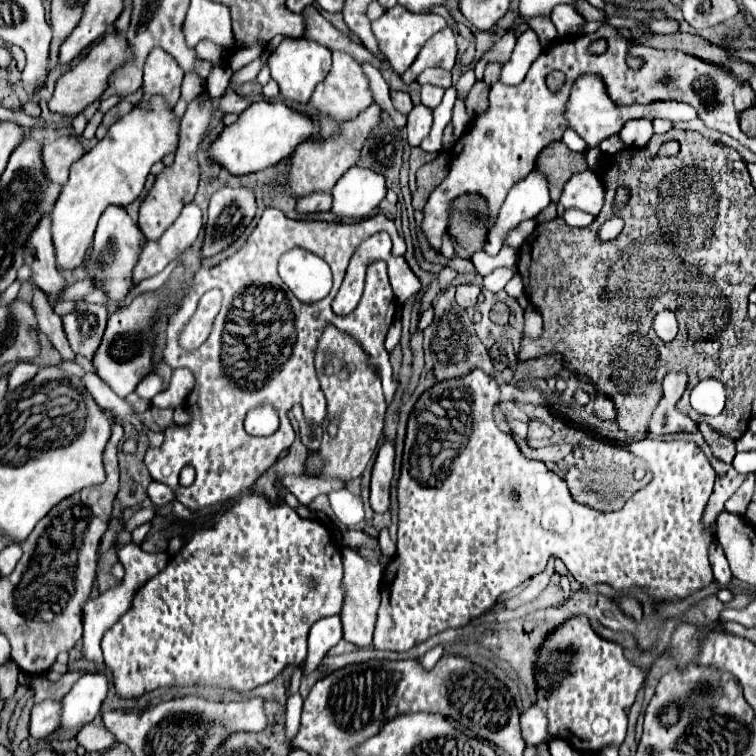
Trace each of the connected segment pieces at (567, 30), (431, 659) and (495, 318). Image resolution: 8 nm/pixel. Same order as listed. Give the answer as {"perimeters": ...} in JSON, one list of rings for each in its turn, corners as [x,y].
{"perimeters":[[[[562,4],[562,6],[556,6],[552,10],[552,22],[558,30],[560,36],[568,36],[568,34],[576,34],[582,30],[582,26],[586,24],[584,16],[576,12],[574,6],[568,6],[568,4]]],[[[436,646],[436,648],[432,648],[430,652],[426,652],[426,654],[420,658],[420,664],[424,666],[424,670],[432,670],[432,668],[436,666],[436,662],[438,662],[442,656],[444,656],[442,646]]],[[[496,302],[496,304],[492,306],[492,310],[490,310],[490,320],[496,324],[507,325],[509,316],[508,306],[506,306],[504,302]]]]}

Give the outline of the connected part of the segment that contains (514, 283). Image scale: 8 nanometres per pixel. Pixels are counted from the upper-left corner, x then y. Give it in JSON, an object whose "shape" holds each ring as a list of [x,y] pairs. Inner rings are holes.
{"shape":[[[516,272],[514,274],[514,278],[506,284],[506,288],[504,288],[506,292],[508,292],[508,296],[512,296],[512,298],[518,298],[518,296],[522,296],[524,294],[524,282],[520,280],[520,274]]]}

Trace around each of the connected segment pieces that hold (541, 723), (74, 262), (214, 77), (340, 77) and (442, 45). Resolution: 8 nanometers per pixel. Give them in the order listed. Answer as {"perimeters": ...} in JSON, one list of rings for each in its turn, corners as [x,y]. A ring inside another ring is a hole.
{"perimeters":[[[[530,706],[522,716],[520,716],[520,726],[522,726],[522,736],[526,744],[540,744],[546,738],[546,716],[540,708]]],[[[156,96],[152,98],[152,104],[148,104],[146,110],[138,108],[136,104],[130,114],[122,116],[116,124],[110,126],[104,140],[100,140],[90,152],[86,152],[80,160],[76,160],[76,164],[72,164],[70,178],[62,186],[60,196],[52,210],[52,240],[54,240],[54,250],[56,250],[56,264],[62,270],[74,270],[74,268],[84,266],[86,252],[92,246],[92,236],[96,232],[96,224],[102,212],[116,200],[122,200],[122,206],[128,206],[130,202],[134,202],[144,188],[144,182],[146,182],[146,176],[152,164],[162,160],[164,154],[176,150],[176,142],[178,142],[178,122],[172,114],[172,108],[168,108],[162,102],[162,98]]],[[[226,64],[212,68],[212,72],[210,72],[210,76],[208,76],[208,82],[206,82],[208,92],[210,92],[212,98],[220,98],[220,96],[224,94],[230,76],[232,76],[232,70],[230,70],[230,66],[226,66]]],[[[332,52],[332,68],[330,68],[328,76],[324,78],[324,82],[320,82],[316,86],[316,90],[310,98],[310,104],[318,114],[328,116],[336,122],[352,120],[360,112],[364,112],[372,104],[372,94],[366,92],[366,78],[362,74],[360,64],[350,60],[348,54],[344,54],[344,52]]],[[[446,26],[444,30],[436,32],[436,36],[428,40],[428,44],[424,44],[424,48],[418,54],[418,60],[400,78],[404,84],[412,84],[420,76],[422,70],[430,66],[452,70],[454,62],[456,62],[456,38],[454,38],[454,30]]]]}

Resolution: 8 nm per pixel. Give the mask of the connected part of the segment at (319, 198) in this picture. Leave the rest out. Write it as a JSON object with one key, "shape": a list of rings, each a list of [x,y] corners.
{"shape":[[[312,192],[298,200],[300,212],[320,212],[332,206],[332,192]]]}

